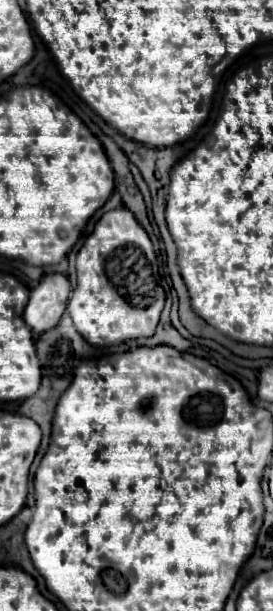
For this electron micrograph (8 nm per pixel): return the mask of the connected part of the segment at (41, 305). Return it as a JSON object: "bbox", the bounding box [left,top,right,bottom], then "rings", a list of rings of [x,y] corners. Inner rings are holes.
{"bbox":[24,273,70,333],"rings":[[[60,273],[44,275],[30,291],[30,301],[24,309],[24,321],[34,333],[44,333],[58,325],[70,295],[70,281]]]}

